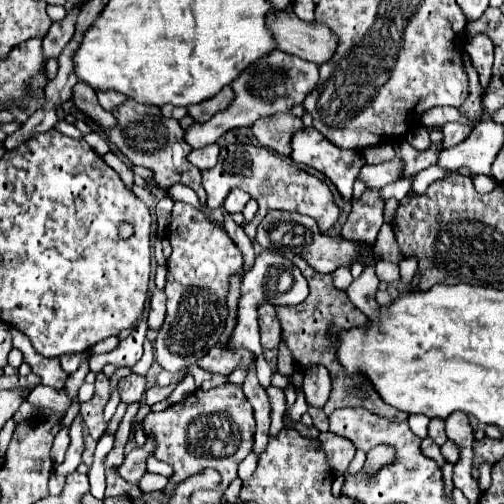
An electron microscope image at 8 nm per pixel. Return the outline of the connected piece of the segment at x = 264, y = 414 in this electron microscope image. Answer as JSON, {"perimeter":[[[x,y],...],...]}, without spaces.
{"perimeter":[[[255,361],[249,365],[245,383],[243,383],[243,393],[249,399],[253,411],[255,411],[255,421],[257,421],[257,431],[255,431],[255,445],[253,445],[253,453],[257,457],[261,457],[263,449],[267,449],[267,437],[269,437],[269,415],[271,415],[271,405],[269,405],[269,397],[265,393],[265,389],[261,387],[259,379],[257,379],[257,369],[255,369]]]}

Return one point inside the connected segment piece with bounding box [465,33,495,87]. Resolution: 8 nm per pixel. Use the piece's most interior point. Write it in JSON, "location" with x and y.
{"location":[479,47]}

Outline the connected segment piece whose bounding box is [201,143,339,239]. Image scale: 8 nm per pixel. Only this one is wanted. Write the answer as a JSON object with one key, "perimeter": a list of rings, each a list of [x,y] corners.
{"perimeter":[[[239,143],[225,145],[225,147],[221,147],[217,165],[213,169],[205,169],[201,175],[203,175],[203,187],[207,191],[207,205],[211,209],[217,209],[233,187],[247,191],[253,199],[259,201],[259,211],[253,220],[243,227],[251,239],[255,239],[257,225],[261,223],[265,213],[269,213],[271,209],[297,211],[297,213],[309,215],[317,221],[317,225],[323,233],[327,229],[331,229],[339,219],[339,207],[337,207],[335,197],[333,197],[331,189],[327,187],[327,183],[323,183],[319,177],[307,173],[305,169],[299,169],[289,159],[281,159],[279,155],[275,155],[273,151],[269,151],[265,147],[239,145]]]}

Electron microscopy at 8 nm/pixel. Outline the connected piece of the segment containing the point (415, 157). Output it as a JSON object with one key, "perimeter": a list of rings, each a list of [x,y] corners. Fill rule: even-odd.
{"perimeter":[[[431,131],[431,143],[433,147],[429,151],[415,151],[407,141],[399,141],[395,143],[395,151],[397,151],[397,157],[401,157],[403,161],[403,173],[401,173],[401,179],[409,179],[413,175],[417,175],[419,171],[431,167],[437,163],[437,155],[441,151],[441,139],[443,139],[443,133],[441,131]]]}

